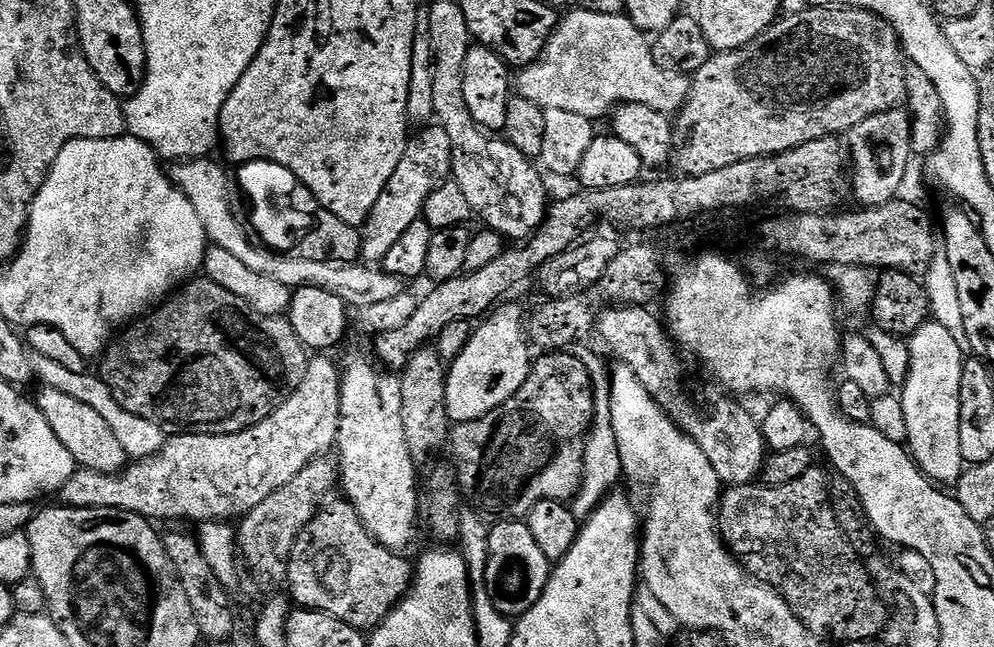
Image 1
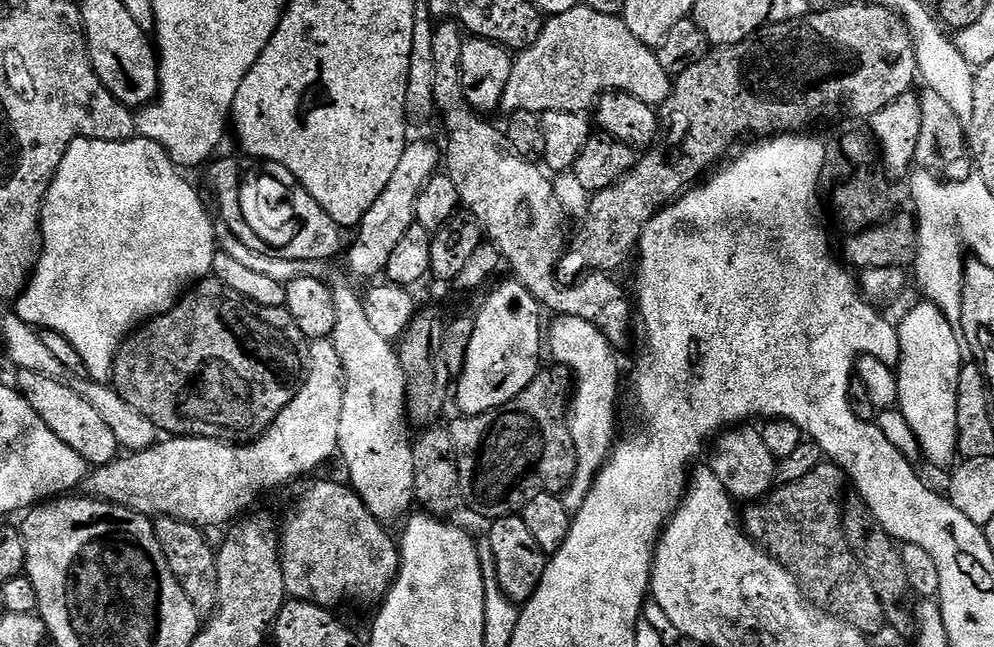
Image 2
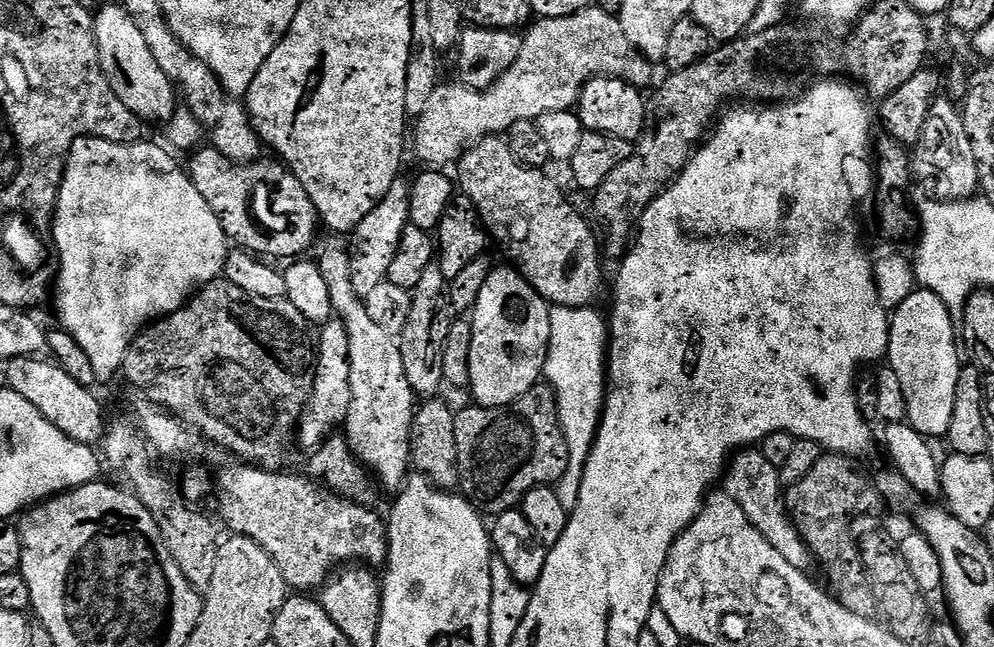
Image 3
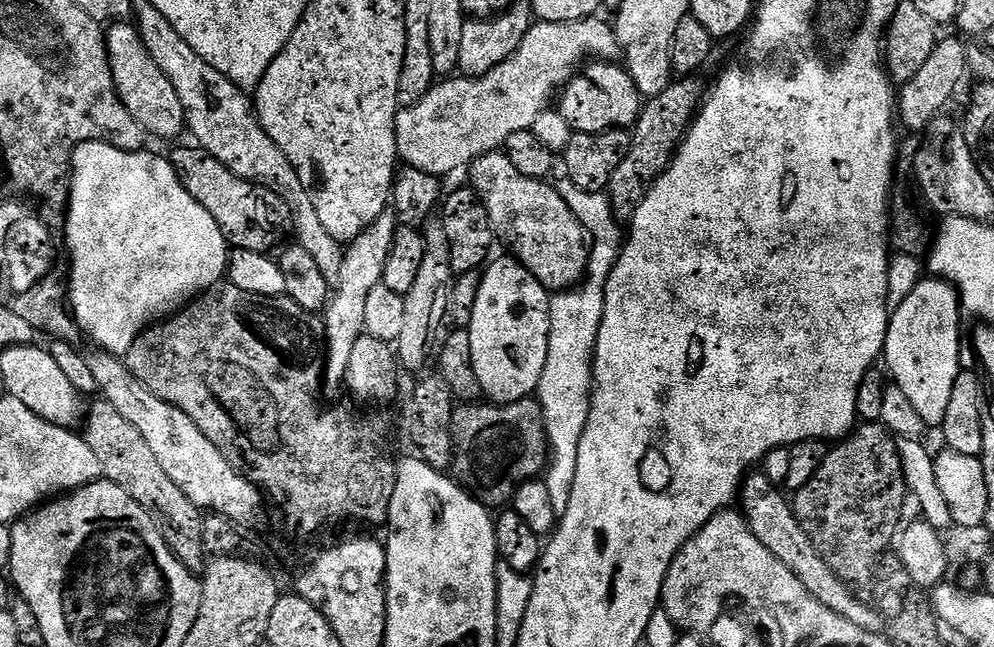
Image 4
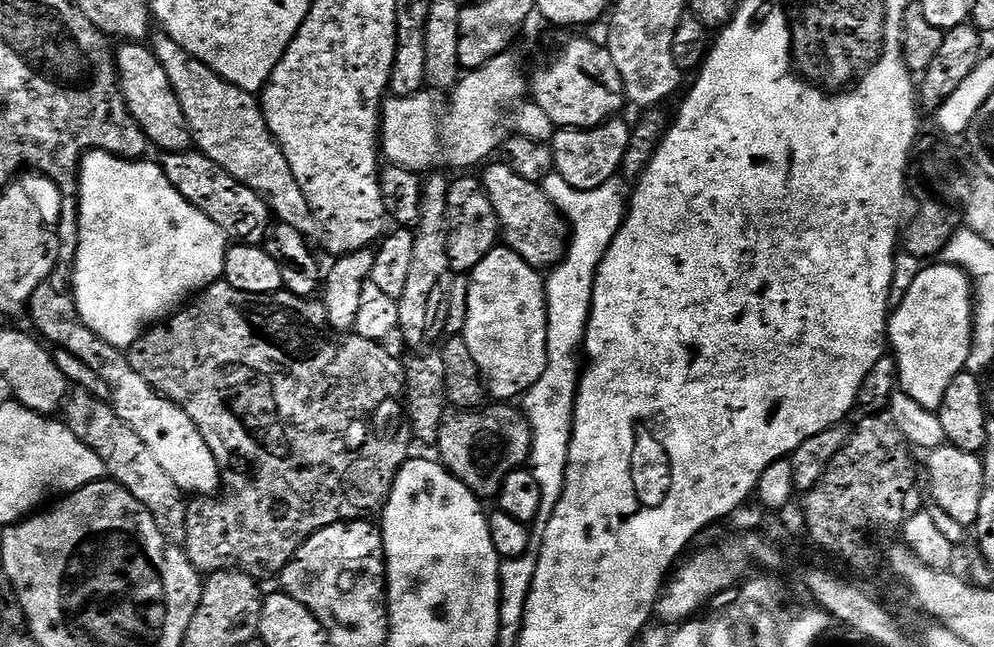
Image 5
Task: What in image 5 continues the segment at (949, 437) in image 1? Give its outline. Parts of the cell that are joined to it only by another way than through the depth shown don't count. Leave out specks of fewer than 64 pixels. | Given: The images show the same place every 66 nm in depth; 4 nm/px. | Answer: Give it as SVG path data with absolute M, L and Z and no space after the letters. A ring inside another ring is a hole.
M932 262L921 267L918 278L914 278L914 286L910 286L908 293L895 305L888 322L890 348L900 371L900 388L914 398L918 406L939 413L950 382L969 367L968 355L974 349L973 323L971 278L953 264Z

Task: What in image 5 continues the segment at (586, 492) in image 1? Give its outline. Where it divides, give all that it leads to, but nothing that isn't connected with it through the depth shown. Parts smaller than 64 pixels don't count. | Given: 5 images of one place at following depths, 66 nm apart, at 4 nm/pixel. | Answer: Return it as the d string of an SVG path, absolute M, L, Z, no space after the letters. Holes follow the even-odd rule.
M547 176L542 185L570 229L570 245L560 263L547 273L544 289L548 299L548 353L542 378L522 397L522 411L532 426L530 471L544 485L544 494L555 502L564 495L564 479L570 458L572 427L577 411L582 375L582 349L595 298L596 276L614 238L624 225L626 192L623 179L598 186L598 190L574 190L566 178Z

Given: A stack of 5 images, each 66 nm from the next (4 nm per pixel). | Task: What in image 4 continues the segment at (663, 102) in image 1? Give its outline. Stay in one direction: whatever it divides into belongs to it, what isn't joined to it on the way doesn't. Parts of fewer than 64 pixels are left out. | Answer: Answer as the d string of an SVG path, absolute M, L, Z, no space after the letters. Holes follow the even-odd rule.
M587 16L584 20L574 22L533 23L512 56L494 66L485 76L476 79L457 78L458 80L444 78L433 83L422 102L401 107L396 113L397 157L407 167L426 170L426 174L447 178L451 172L456 172L459 168L467 169L479 156L503 149L510 134L531 129L538 114L549 111L551 104L548 103L557 99L558 93L577 75L581 65L593 58L600 62L612 62L621 55L615 27L609 21L607 24L600 19Z

